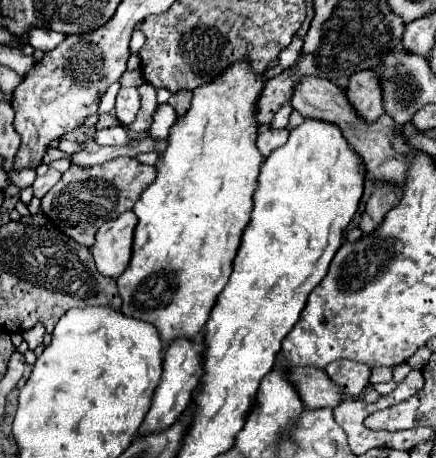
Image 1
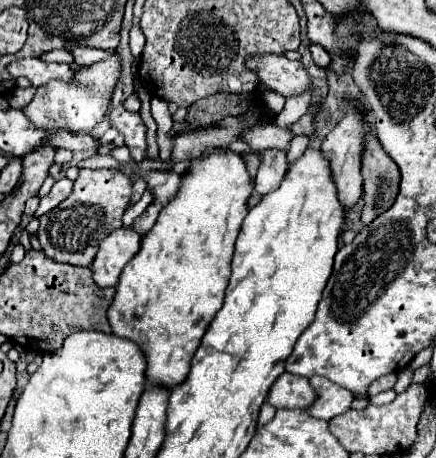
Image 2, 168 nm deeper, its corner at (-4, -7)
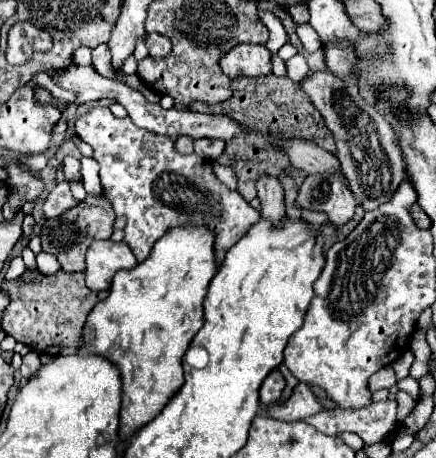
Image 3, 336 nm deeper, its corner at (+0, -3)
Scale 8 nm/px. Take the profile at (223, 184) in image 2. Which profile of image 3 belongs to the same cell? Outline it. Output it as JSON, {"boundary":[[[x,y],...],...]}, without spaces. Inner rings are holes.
{"boundary":[[[195,223],[187,227],[171,227],[171,231],[167,231],[167,235],[163,235],[153,245],[151,255],[143,263],[137,263],[137,267],[133,269],[121,269],[115,273],[109,289],[111,293],[107,295],[107,299],[99,301],[89,313],[85,325],[87,329],[83,331],[85,341],[81,347],[81,355],[99,353],[121,369],[121,439],[131,437],[137,429],[149,423],[183,385],[181,359],[195,333],[203,327],[203,299],[207,295],[209,281],[215,273],[215,233],[209,227]]]}

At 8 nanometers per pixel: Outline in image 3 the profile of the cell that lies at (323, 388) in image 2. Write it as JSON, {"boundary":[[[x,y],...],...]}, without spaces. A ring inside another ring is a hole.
{"boundary":[[[297,383],[293,389],[293,395],[283,405],[271,405],[267,415],[283,421],[299,421],[309,419],[311,415],[319,413],[323,405],[317,401],[317,395],[313,393],[309,383]]]}

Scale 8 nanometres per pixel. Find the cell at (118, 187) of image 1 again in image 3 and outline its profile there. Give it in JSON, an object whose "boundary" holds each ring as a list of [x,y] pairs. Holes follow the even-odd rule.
{"boundary":[[[87,195],[85,201],[67,209],[61,217],[47,219],[41,227],[43,251],[57,257],[63,271],[85,271],[85,253],[95,239],[109,239],[113,233],[115,211],[103,195]]]}

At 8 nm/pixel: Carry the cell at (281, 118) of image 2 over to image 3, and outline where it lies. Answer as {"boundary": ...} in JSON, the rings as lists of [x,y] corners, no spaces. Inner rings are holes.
{"boundary":[[[297,53],[297,55],[291,57],[289,61],[285,61],[285,65],[287,65],[287,75],[289,75],[293,81],[297,81],[297,83],[301,83],[303,77],[307,77],[307,73],[309,73],[307,61],[305,61],[305,57],[303,57],[301,53]]]}

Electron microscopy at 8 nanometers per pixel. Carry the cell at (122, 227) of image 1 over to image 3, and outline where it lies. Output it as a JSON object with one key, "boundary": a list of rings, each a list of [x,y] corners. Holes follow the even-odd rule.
{"boundary":[[[93,241],[87,251],[85,283],[91,291],[109,289],[111,279],[119,269],[131,269],[135,265],[137,259],[125,241]]]}

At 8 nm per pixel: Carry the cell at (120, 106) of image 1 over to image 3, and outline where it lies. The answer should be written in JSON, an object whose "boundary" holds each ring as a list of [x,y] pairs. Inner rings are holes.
{"boundary":[[[95,107],[77,119],[75,131],[95,149],[93,159],[101,167],[99,177],[103,193],[111,201],[117,217],[127,217],[125,243],[139,261],[149,255],[153,243],[169,227],[205,223],[217,231],[215,251],[219,265],[225,251],[259,219],[259,213],[237,191],[229,191],[213,175],[213,169],[205,159],[195,153],[179,155],[169,137],[143,131],[131,121],[131,117],[119,119],[109,111],[109,107]]]}

